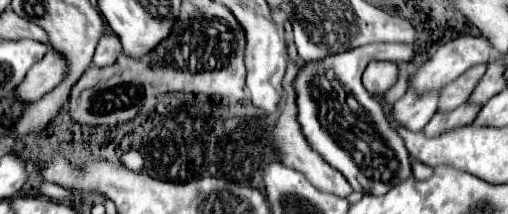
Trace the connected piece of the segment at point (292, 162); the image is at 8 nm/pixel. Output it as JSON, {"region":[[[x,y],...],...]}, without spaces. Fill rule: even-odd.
{"region":[[[289,58],[286,74],[283,80],[283,88],[288,93],[286,99],[286,108],[282,110],[282,116],[280,116],[280,122],[278,122],[278,128],[274,130],[272,134],[272,140],[274,140],[274,146],[278,148],[280,152],[280,162],[302,172],[320,192],[326,192],[326,194],[334,194],[334,196],[340,196],[340,198],[346,198],[352,188],[348,186],[346,178],[342,178],[342,174],[338,174],[338,170],[334,170],[332,166],[326,166],[326,162],[322,162],[322,158],[318,158],[318,154],[314,154],[314,150],[310,150],[310,144],[306,142],[306,138],[302,138],[302,132],[298,130],[298,122],[294,118],[294,114],[297,114],[296,106],[296,93],[293,87],[293,80],[296,76],[297,68],[294,62]]]}

